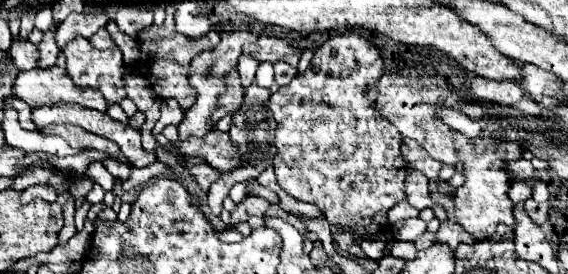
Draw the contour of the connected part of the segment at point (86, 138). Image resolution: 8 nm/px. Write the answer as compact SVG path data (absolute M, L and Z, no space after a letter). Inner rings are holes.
M48 125L48 127L40 129L40 133L60 135L74 149L98 149L98 151L106 151L106 153L120 153L120 149L112 141L96 137L76 125Z

